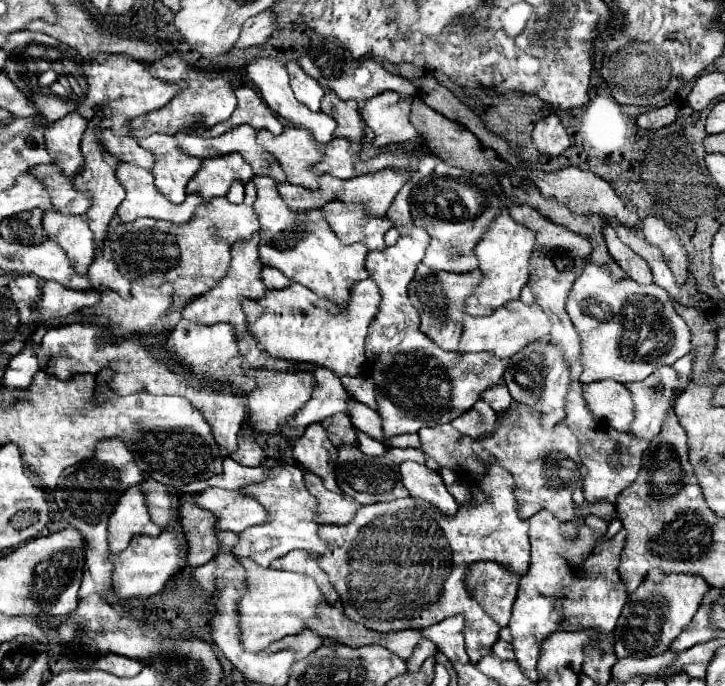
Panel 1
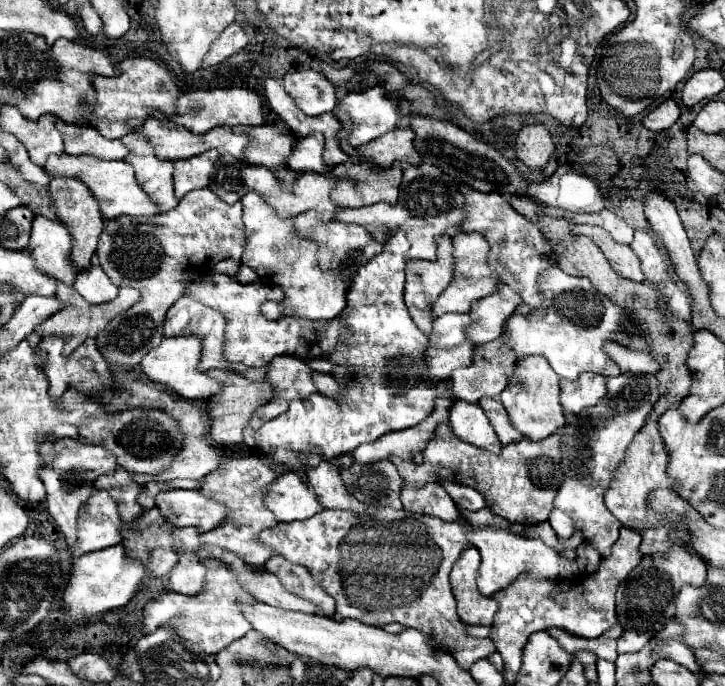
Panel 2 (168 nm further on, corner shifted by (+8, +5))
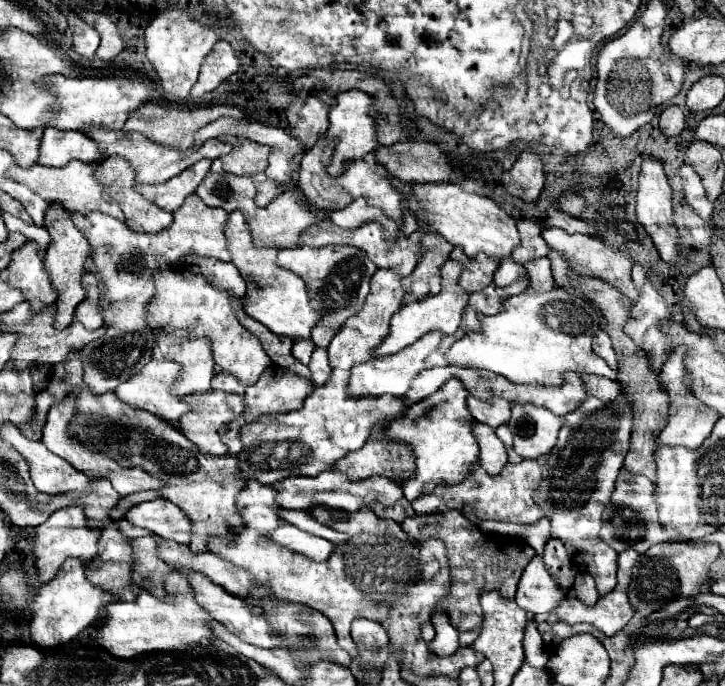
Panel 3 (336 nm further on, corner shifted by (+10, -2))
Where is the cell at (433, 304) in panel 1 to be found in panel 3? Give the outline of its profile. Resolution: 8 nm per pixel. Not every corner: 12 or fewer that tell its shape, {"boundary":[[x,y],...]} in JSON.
{"boundary":[[439,233],[423,237],[423,253],[403,277],[403,305],[441,291],[441,267],[453,245]]}

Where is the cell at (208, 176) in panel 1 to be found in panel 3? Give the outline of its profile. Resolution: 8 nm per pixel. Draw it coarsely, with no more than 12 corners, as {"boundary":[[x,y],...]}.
{"boundary":[[201,159],[165,183],[137,189],[175,211],[195,193],[211,161]]}

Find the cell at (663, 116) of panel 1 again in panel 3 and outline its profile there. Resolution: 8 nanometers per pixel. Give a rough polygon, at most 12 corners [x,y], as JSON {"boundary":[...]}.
{"boundary":[[667,107],[659,115],[659,131],[679,135],[685,115],[679,107]]}

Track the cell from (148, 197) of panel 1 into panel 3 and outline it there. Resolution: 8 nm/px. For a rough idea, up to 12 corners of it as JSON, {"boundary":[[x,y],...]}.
{"boundary":[[71,161],[61,169],[15,165],[9,177],[71,213],[93,211],[125,221],[105,199],[97,165]]}

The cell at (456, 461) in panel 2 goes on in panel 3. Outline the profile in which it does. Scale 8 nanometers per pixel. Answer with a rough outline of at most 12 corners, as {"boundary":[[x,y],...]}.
{"boundary":[[539,459],[489,475],[473,463],[457,485],[437,485],[415,513],[475,507],[479,519],[537,523]]}

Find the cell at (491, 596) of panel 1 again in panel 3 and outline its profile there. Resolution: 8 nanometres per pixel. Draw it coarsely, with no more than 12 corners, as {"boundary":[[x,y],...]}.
{"boundary":[[455,509],[407,517],[441,537],[453,577],[447,615],[481,631],[479,589],[514,598],[535,551],[487,537]]}

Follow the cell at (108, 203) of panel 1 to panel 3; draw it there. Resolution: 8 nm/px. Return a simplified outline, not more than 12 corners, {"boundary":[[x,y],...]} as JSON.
{"boundary":[[49,203],[45,269],[59,299],[55,327],[73,321],[85,297],[91,245],[61,203]]}

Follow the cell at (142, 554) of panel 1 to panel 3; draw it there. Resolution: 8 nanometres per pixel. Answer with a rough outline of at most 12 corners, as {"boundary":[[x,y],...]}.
{"boundary":[[71,557],[29,607],[33,643],[75,639],[111,603]]}

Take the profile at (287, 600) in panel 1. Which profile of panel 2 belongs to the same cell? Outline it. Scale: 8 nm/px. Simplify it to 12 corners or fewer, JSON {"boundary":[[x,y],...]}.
{"boundary":[[217,560],[199,594],[143,606],[143,634],[165,626],[217,654],[251,630],[253,596]]}

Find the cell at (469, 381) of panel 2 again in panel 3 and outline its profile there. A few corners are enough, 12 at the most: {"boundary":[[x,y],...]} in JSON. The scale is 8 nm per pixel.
{"boundary":[[467,395],[469,413],[489,427],[509,421],[511,403],[499,395]]}

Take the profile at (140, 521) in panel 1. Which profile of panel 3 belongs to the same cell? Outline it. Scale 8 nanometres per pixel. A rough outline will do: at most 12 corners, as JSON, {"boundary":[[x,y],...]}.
{"boundary":[[85,509],[55,511],[37,527],[33,555],[43,583],[67,557],[97,557],[101,533]]}

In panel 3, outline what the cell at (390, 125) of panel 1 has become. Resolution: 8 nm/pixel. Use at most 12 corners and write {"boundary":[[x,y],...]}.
{"boundary":[[345,91],[329,109],[329,137],[337,139],[327,171],[379,147],[371,117],[375,97]]}

